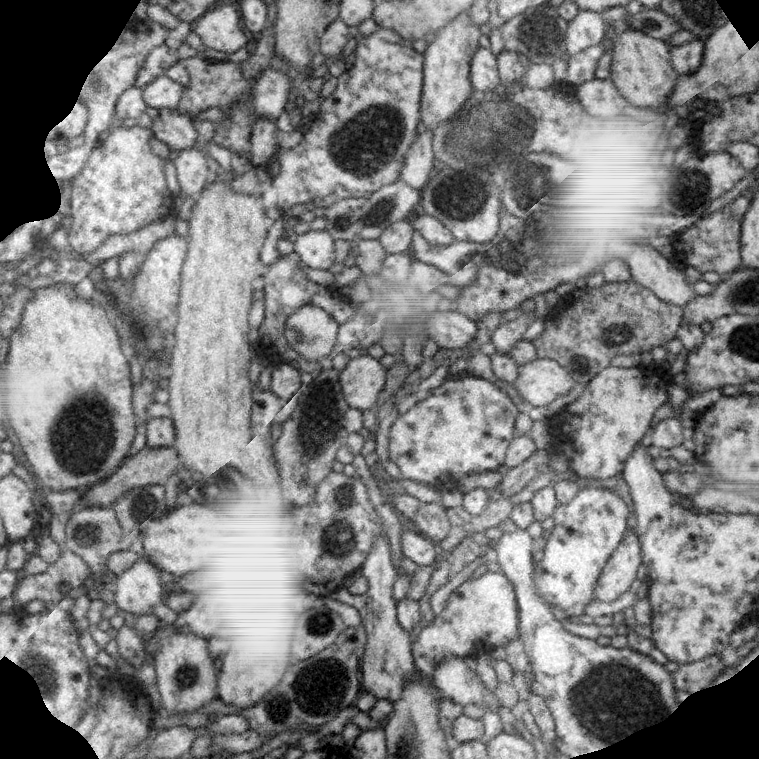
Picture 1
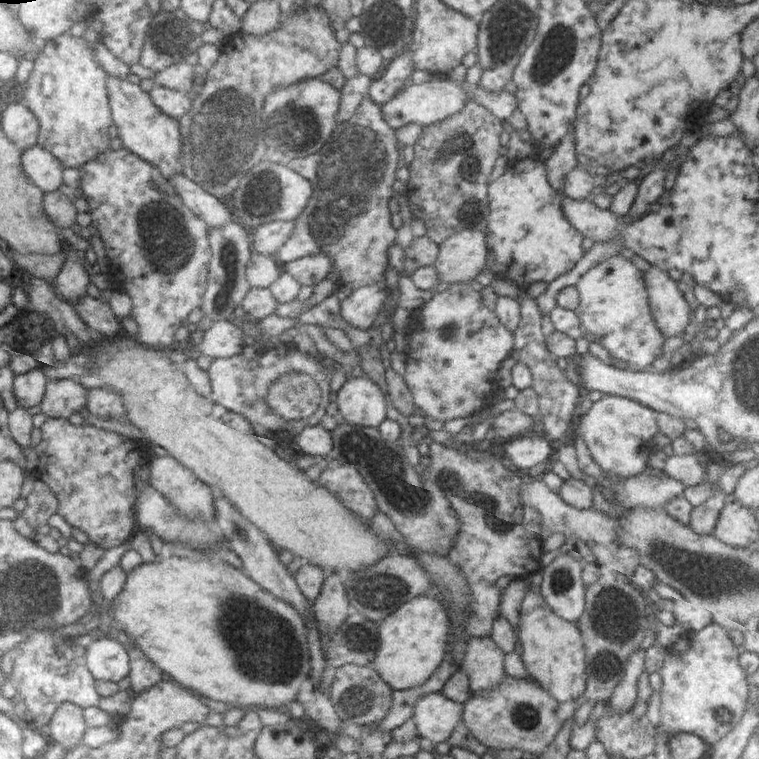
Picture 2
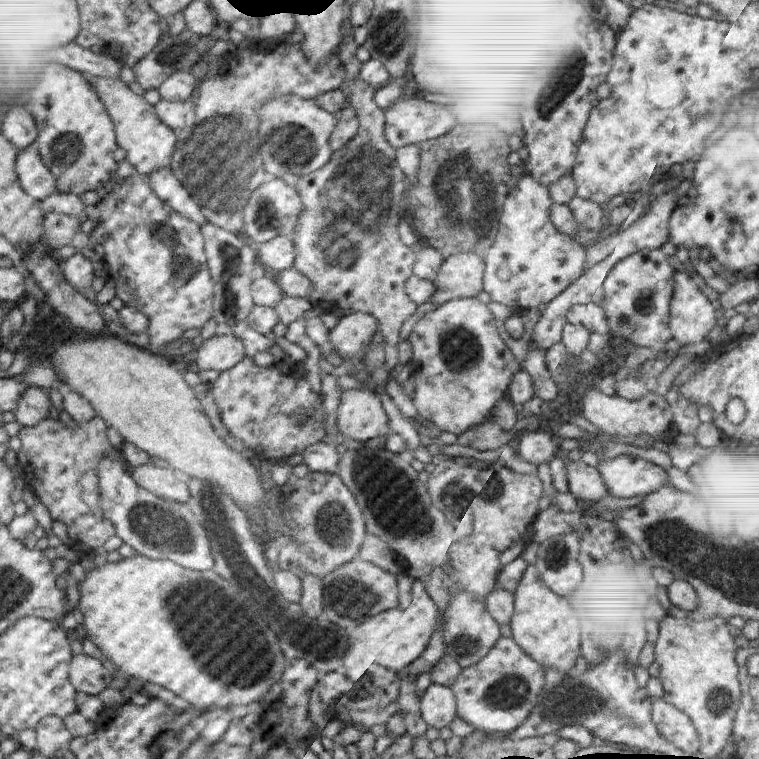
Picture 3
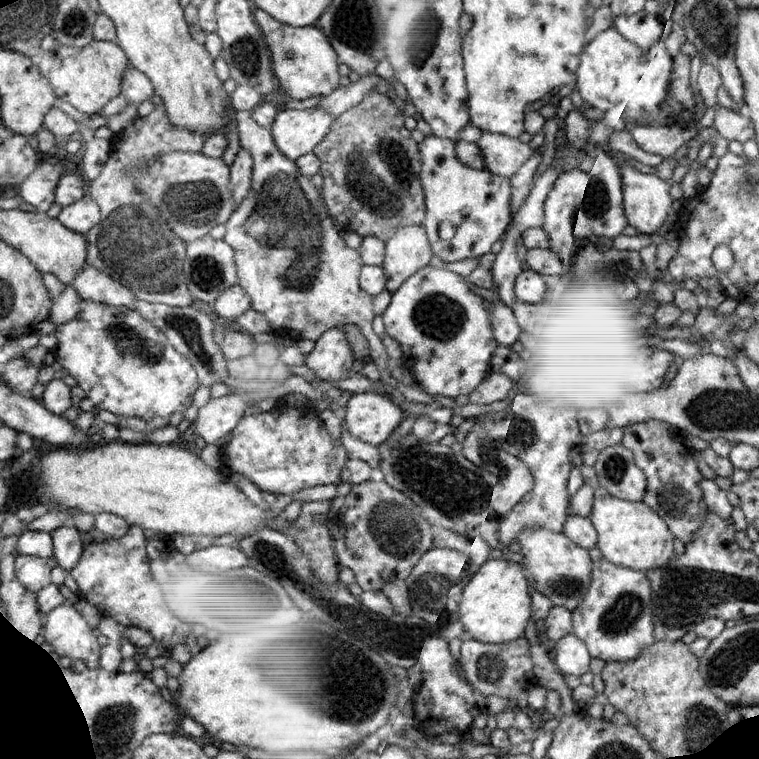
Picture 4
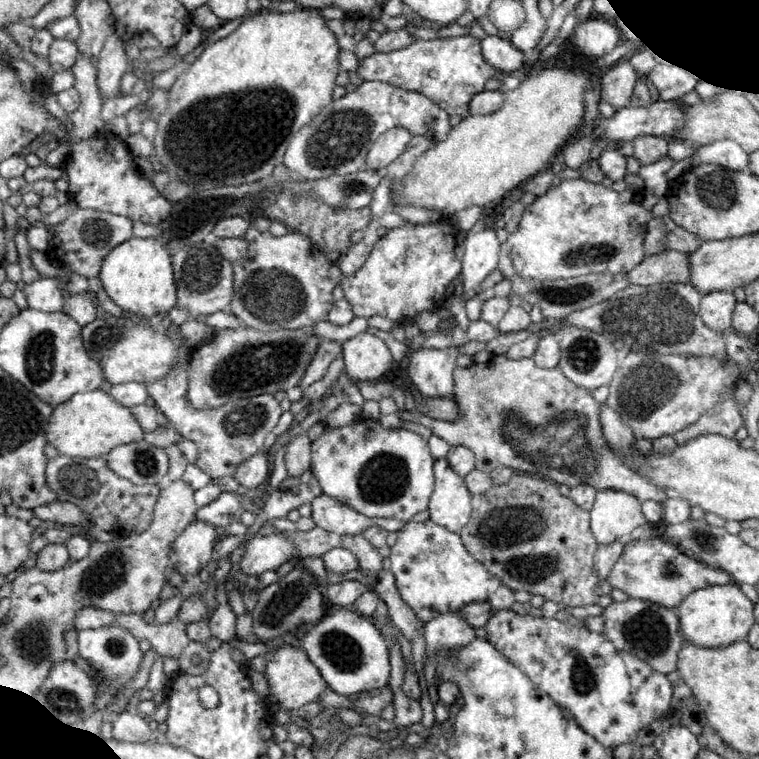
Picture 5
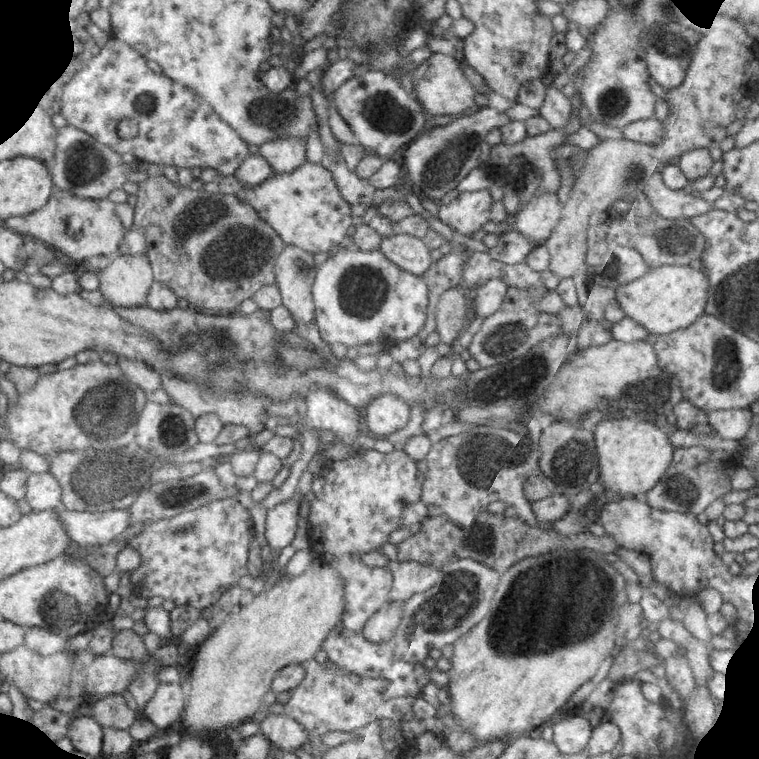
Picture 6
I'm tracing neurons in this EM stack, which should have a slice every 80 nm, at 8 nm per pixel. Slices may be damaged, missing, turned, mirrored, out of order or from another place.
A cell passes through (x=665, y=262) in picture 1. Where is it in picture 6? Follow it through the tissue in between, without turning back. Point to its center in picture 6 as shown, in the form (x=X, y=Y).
(x=128, y=280)

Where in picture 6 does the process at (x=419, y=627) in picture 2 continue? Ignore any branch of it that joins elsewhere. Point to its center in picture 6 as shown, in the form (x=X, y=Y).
(x=634, y=453)

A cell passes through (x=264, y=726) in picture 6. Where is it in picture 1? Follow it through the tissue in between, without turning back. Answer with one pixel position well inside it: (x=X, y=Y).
(x=177, y=132)

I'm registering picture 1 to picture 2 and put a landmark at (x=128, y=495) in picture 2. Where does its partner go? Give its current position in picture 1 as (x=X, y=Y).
(x=130, y=233)

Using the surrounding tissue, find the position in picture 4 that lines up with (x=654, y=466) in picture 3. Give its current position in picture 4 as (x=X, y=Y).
(x=669, y=348)

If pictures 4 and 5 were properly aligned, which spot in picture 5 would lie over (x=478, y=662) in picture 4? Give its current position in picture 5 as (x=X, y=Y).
(x=111, y=226)

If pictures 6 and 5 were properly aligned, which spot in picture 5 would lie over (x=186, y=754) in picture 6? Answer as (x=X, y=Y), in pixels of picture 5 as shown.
(x=600, y=34)

